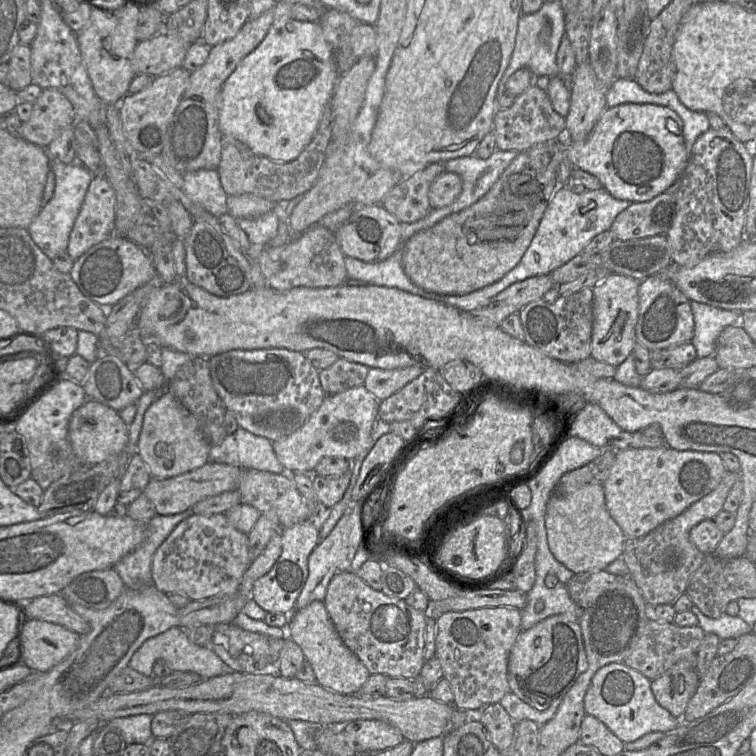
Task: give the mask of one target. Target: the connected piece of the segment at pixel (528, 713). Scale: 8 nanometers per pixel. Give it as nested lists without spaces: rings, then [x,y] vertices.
[[[510,691],[500,700],[500,704],[514,722],[527,719],[541,726],[553,718],[561,701],[562,698],[557,698],[551,703],[548,709],[540,711],[523,702]]]

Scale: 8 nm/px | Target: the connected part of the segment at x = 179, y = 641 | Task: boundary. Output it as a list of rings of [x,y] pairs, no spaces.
[[[172,627],[147,639],[132,655],[128,665],[145,676],[152,676],[154,663],[159,659],[164,660],[171,671],[194,672],[202,680],[233,672],[211,649],[191,642],[181,627]]]

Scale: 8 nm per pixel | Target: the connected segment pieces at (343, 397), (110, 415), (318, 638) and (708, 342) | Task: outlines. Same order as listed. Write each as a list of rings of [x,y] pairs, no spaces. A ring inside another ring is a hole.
[[[364,385],[334,395],[327,395],[320,407],[301,428],[272,443],[276,457],[284,466],[285,471],[292,473],[314,473],[315,466],[323,457],[340,457],[346,460],[354,460],[364,450],[370,451],[373,447],[371,431],[378,419],[380,402]]]
[[[87,399],[71,416],[68,435],[73,452],[82,465],[95,465],[123,451],[129,443],[128,427],[119,412],[113,408]]]
[[[315,600],[306,607],[294,610],[286,626],[287,637],[302,650],[312,666],[317,683],[342,695],[353,695],[371,675],[365,665],[343,643],[325,608],[324,602]]]
[[[690,300],[694,318],[694,345],[698,358],[714,356],[716,340],[728,326],[740,326],[740,312]]]

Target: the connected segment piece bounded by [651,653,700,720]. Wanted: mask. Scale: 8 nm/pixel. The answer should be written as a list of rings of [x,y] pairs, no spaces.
[[[695,653],[681,659],[660,677],[652,680],[651,690],[659,705],[681,720],[699,682]]]

